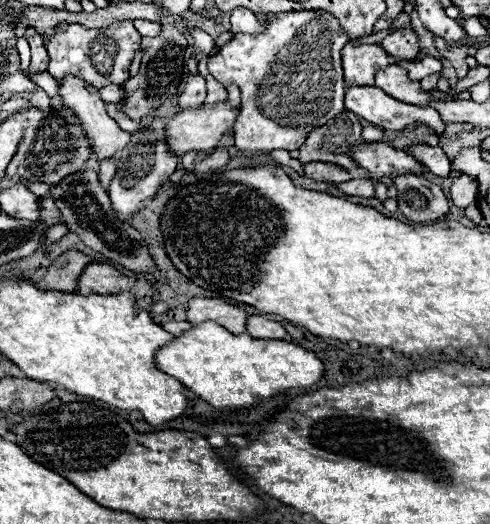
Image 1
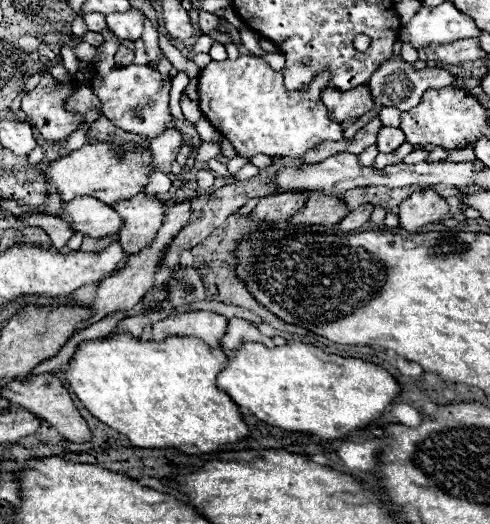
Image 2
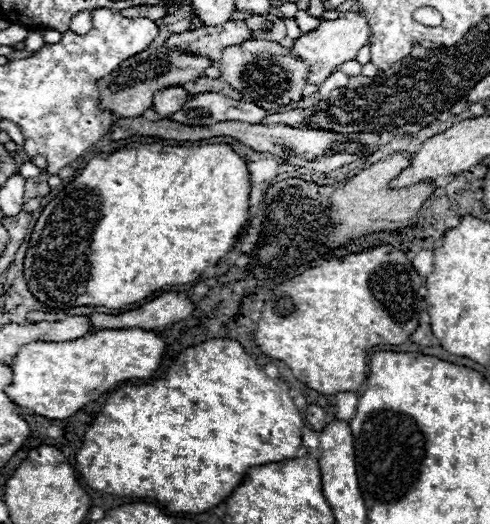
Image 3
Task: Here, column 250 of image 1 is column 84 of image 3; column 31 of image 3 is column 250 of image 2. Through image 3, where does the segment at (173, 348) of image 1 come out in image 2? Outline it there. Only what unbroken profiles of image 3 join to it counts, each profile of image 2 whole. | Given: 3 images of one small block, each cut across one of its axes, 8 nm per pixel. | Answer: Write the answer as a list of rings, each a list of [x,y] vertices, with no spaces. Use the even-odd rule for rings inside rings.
[[[258,342],[244,344],[234,352],[234,356],[230,354],[228,366],[218,374],[218,388],[226,390],[236,404],[250,408],[250,412],[262,422],[292,432],[308,432],[320,440],[338,440],[368,428],[386,412],[390,404],[396,402],[396,396],[402,394],[402,386],[386,368],[360,358],[326,354],[324,350],[304,342],[292,342],[276,348],[266,348]]]

